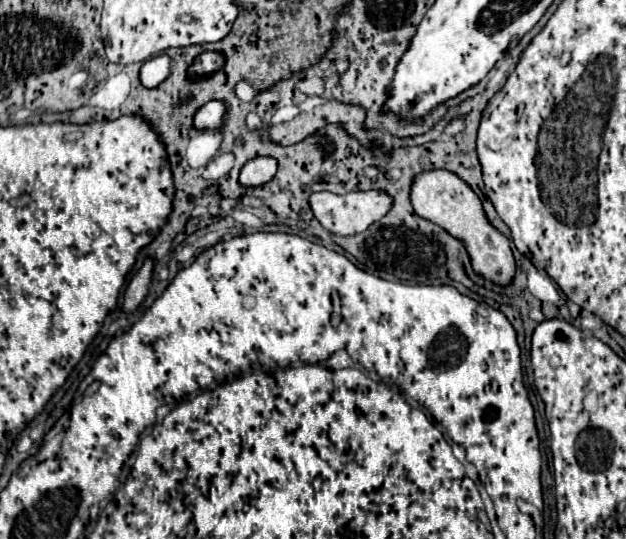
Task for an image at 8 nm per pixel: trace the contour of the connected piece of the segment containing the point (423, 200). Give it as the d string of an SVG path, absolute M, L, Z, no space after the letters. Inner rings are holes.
M435 169L421 173L413 179L411 189L411 205L417 215L423 219L441 225L449 235L461 239L471 255L473 269L485 279L507 285L515 275L515 259L505 235L501 235L485 217L479 197L469 189L465 181L461 181L455 173L445 169Z

